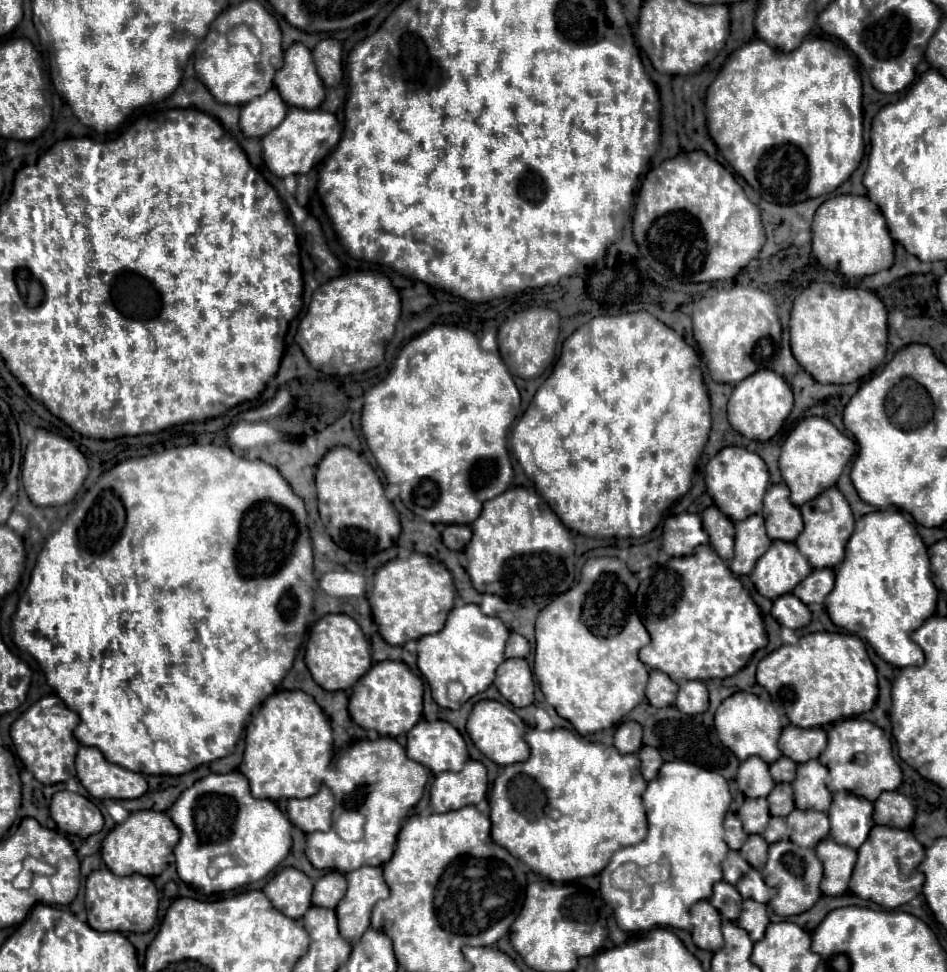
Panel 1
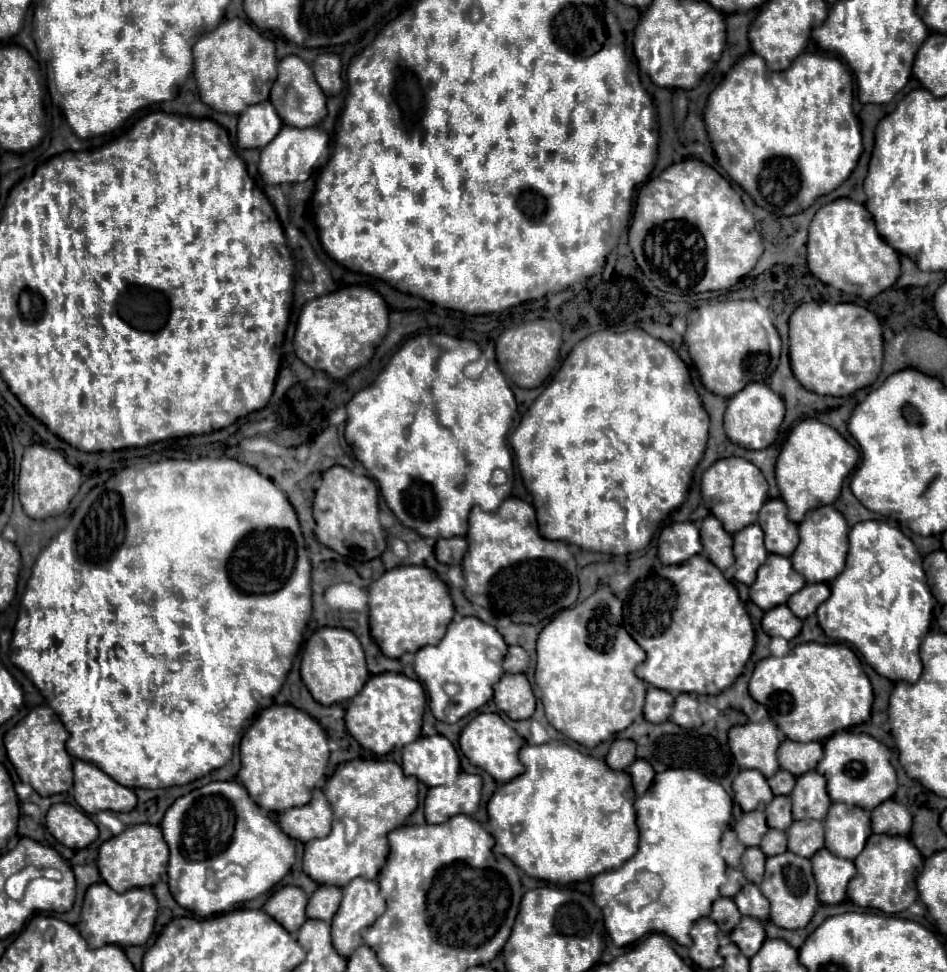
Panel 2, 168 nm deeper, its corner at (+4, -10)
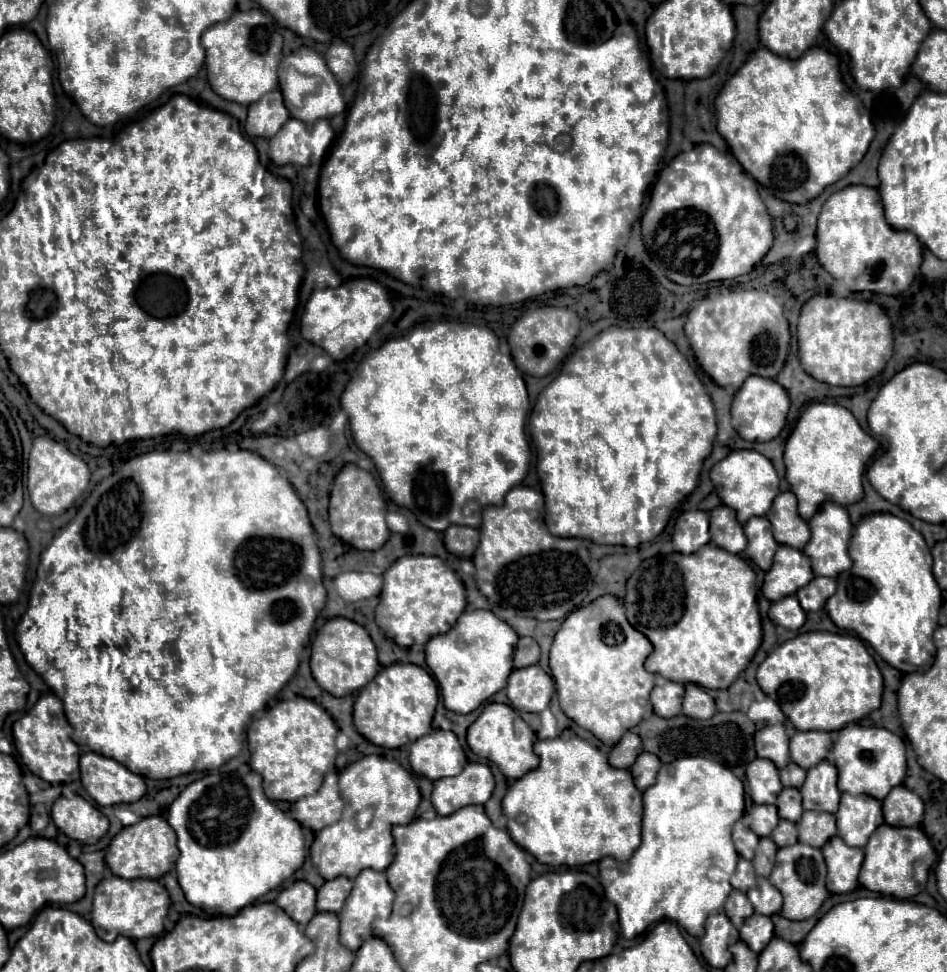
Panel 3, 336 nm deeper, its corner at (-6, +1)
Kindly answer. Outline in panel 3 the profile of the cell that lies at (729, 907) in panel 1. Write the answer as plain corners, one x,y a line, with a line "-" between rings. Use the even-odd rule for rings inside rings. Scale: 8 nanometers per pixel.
732,891
728,895
728,901
724,903
724,913
730,917
730,921
736,927
740,927
744,923
744,919
754,913
754,909
752,909
752,903
748,901
748,897
742,891

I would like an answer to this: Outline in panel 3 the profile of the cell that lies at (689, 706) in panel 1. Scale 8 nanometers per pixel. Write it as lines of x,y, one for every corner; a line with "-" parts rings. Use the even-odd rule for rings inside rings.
688,683
682,703
682,713
692,719
708,719
716,713
716,705
714,699
702,687

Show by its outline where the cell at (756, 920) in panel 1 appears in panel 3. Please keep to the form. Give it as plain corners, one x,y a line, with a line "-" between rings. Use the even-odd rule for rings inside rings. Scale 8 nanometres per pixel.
754,913
752,917
748,917
744,921
744,925
740,927
740,939
756,953
760,953
768,941
774,937
774,925
770,921
770,917
766,915
758,915

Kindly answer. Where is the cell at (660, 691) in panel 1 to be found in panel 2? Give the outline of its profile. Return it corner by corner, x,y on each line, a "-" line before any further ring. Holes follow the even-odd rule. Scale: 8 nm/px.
650,688
646,692
646,704
644,704
644,718
648,722
654,722
654,724
660,724
660,722
666,722
670,718
670,712
672,712
672,706
674,706
674,696
666,690
660,690
660,688

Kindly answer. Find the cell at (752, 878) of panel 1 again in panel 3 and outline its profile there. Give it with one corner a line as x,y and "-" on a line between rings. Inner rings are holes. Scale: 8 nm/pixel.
758,877
758,883
752,889
748,889
746,895
754,905
756,913
764,913
764,915
780,913
780,905
782,905
780,891
766,877

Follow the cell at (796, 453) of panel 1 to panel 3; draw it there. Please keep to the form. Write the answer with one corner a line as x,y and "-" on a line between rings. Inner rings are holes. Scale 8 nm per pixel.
812,403
800,415
784,451
786,479
798,497
800,517
810,519
824,501
836,501
838,505
858,501
864,495
862,473
876,449
878,441
862,431
848,409
834,403

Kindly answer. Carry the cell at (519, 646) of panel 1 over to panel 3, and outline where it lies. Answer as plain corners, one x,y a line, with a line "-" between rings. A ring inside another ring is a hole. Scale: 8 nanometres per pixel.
520,637
516,653
514,653
514,667
528,667
538,663
540,659
540,649
538,643
532,637

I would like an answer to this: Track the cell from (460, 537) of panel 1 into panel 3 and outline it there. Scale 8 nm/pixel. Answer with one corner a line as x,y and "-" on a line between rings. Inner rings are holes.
452,525
444,531
444,545
450,553
458,557
472,557
478,545
478,529

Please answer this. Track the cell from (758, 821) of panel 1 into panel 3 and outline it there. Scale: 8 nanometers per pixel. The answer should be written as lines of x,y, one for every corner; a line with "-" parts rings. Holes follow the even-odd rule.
754,805
750,813
746,815
748,827
758,835
758,837
768,837
772,829
778,825
778,811
776,805

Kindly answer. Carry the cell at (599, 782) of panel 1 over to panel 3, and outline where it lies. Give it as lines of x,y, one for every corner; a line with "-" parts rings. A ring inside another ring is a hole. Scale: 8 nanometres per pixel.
580,737
568,741
542,739
534,743
534,751
540,757
540,765
516,779
502,799
502,809
508,817
508,833
514,843
532,853
540,863
552,867
582,867
612,857
626,869
632,853
640,847
642,825
642,791
634,785
632,773
612,767
606,755

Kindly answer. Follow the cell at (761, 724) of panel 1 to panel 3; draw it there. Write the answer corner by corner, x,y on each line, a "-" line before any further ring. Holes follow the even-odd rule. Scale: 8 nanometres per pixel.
782,723
776,725
766,725
754,735
754,745
756,753
762,759
770,759
778,769
790,763
788,755
788,735
784,731

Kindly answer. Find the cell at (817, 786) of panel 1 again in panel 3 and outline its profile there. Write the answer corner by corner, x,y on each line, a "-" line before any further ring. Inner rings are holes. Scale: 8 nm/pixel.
820,761
816,767
808,769
800,793
804,809
836,813
840,801
840,791
836,787
836,767
828,761

